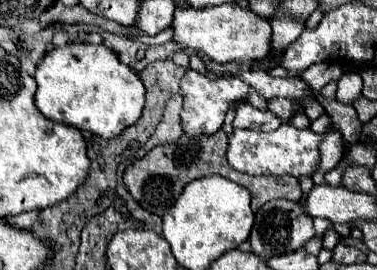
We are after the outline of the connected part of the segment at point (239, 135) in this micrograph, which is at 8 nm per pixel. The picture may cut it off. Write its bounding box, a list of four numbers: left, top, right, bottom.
[227,129,325,179]

